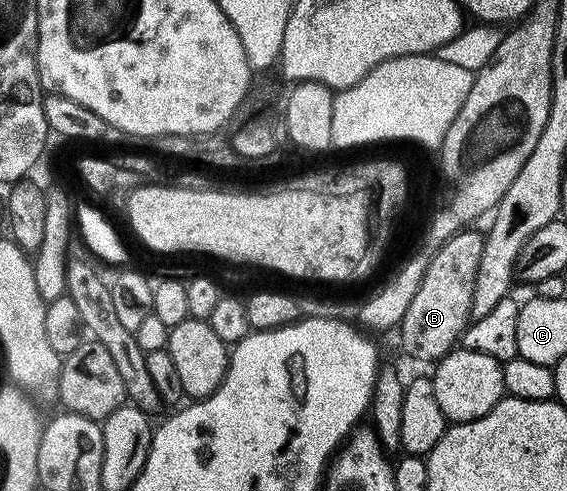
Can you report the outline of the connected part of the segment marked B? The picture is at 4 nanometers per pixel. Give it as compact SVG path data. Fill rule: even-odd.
M464 229L441 244L439 250L430 256L421 289L417 289L397 328L399 343L409 358L431 365L456 350L472 320L473 287L481 265L483 240L484 236L480 232L478 235L475 229Z

